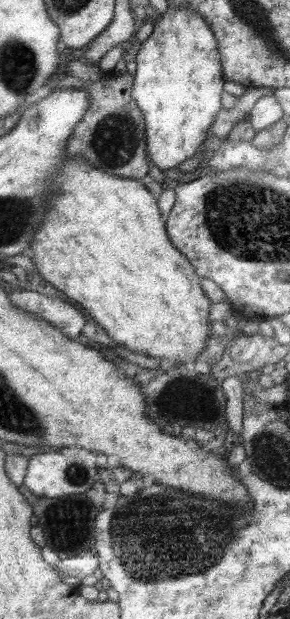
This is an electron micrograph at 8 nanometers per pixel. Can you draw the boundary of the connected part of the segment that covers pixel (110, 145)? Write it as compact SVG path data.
M103 72L101 81L79 80L74 76L63 76L56 89L84 92L89 101L89 109L81 116L80 123L73 128L67 143L68 157L81 157L94 169L119 177L139 180L147 173L145 154L144 117L131 97L133 76L121 76L119 72Z

